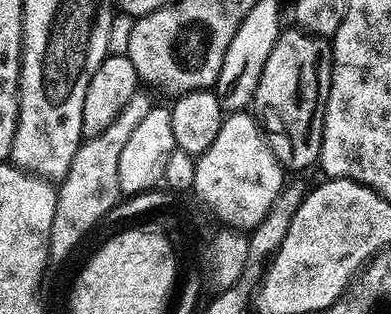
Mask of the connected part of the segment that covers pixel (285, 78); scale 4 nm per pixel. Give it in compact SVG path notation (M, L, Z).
M301 28L293 29L283 29L279 33L274 47L268 52L268 58L264 60L264 68L256 77L258 87L254 90L254 106L258 109L257 117L260 119L261 125L267 131L270 129L274 134L283 134L294 145L295 152L302 154L306 150L305 142L312 138L312 128L304 128L304 118L300 118L300 120L296 120L296 118L316 115L313 112L292 114L298 106L294 102L294 98L302 96L298 92L304 92L306 88L308 88L306 94L320 92L320 76L312 76L312 68L320 68L318 53L321 52L323 43L315 35L309 34Z

